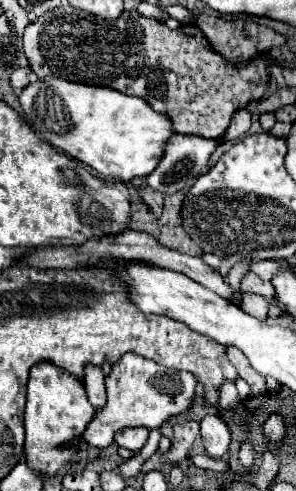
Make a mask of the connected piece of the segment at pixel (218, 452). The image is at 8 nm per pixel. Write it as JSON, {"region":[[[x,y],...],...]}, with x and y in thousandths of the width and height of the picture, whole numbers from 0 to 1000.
{"region":[[[730,843],[689,847],[676,859],[676,884],[682,884],[689,912],[716,933],[750,933],[770,921],[777,876],[743,847]]]}

